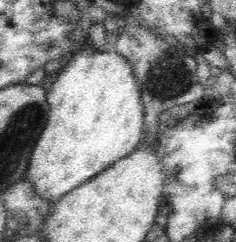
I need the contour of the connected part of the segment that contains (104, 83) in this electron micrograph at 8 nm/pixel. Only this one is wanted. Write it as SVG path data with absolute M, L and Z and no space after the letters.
M90 47L75 54L63 62L61 73L56 79L47 91L48 117L33 145L26 168L26 180L31 183L34 192L51 203L97 176L117 160L127 157L149 140L148 131L144 128L141 90L131 65L112 48L100 51Z

